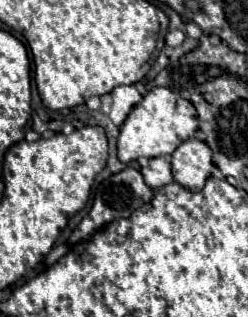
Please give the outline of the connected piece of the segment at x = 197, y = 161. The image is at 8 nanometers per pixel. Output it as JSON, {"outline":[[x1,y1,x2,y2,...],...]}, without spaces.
{"outline":[[199,139,183,141,171,155,173,179,189,191,201,191,205,181,211,177,213,151]]}

